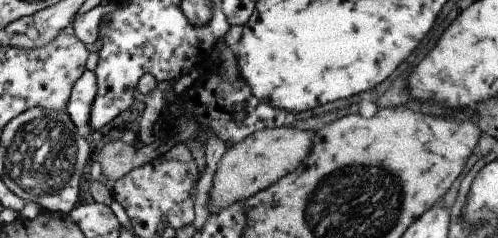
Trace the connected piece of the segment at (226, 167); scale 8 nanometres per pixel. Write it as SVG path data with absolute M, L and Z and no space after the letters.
M281 126L265 128L248 135L243 142L234 143L221 158L214 175L208 210L210 215L228 208L237 202L243 202L266 187L273 185L307 157L314 138L313 131L302 131L293 127Z

